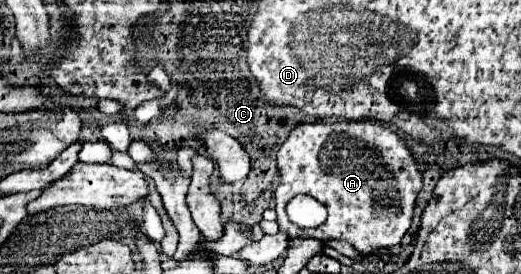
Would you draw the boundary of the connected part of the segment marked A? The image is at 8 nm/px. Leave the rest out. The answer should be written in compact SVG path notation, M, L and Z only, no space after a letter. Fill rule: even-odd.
M344 120L334 124L320 124L320 122L298 124L278 150L278 172L280 172L280 184L276 186L276 192L274 192L278 224L294 224L286 214L286 204L298 194L308 194L328 208L328 218L322 226L314 230L314 238L346 240L362 254L370 254L374 248L390 248L400 244L402 236L410 228L416 196L422 190L422 172L406 140L402 140L402 136L394 132L392 128L386 128L370 120L358 120L358 122ZM382 186L390 198L388 200L390 204L384 204L384 206L380 206L374 200L374 192L380 190Z

